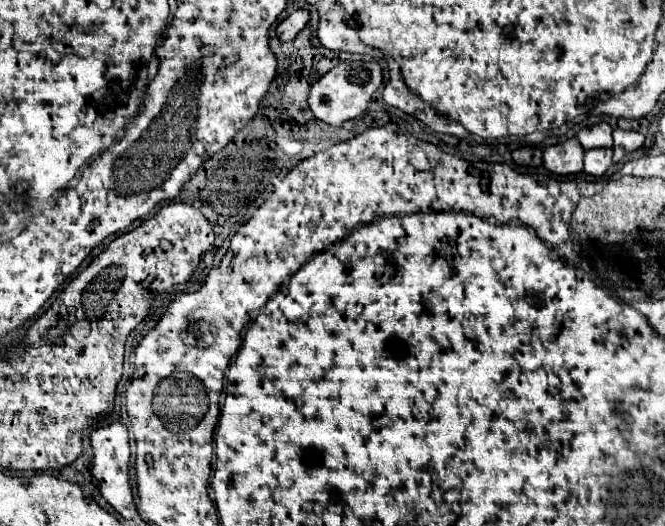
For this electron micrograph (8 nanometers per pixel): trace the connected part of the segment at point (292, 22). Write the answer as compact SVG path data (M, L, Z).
M295 10L291 16L287 16L281 24L277 24L275 32L277 32L277 38L281 42L289 42L293 40L303 28L305 24L309 22L309 12L307 10Z

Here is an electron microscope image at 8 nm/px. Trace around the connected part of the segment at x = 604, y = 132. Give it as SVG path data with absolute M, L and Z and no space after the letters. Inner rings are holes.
M601 122L601 124L595 124L591 128L583 128L579 134L577 134L581 146L585 150L591 150L591 148L611 148L613 146L613 138L611 138L611 126L607 122Z

